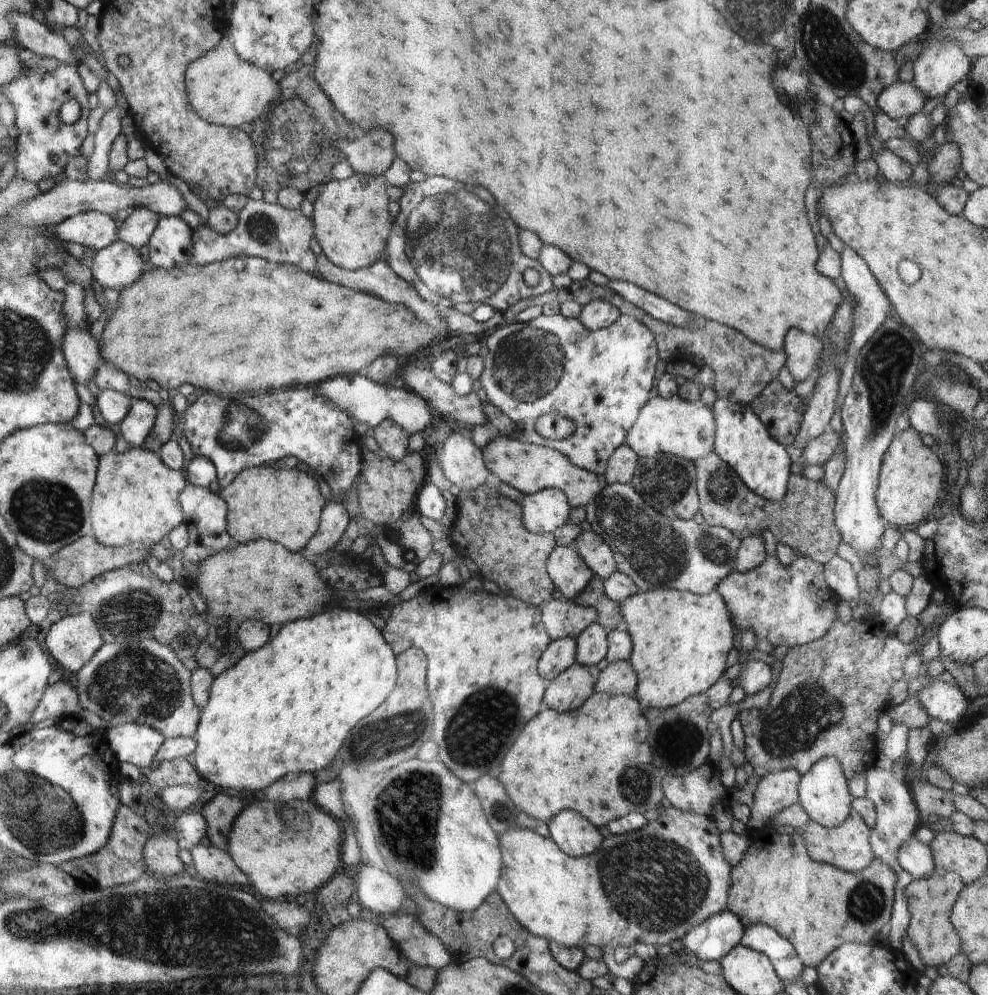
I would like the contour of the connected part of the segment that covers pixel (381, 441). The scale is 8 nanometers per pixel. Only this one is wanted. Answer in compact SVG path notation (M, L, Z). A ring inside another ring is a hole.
M394 419L381 421L370 433L390 458L401 461L407 456L409 434Z

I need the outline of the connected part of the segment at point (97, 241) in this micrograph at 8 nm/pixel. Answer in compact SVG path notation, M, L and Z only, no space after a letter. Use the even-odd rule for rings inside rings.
M86 211L63 220L53 231L62 241L78 242L96 251L117 240L117 224L111 215L100 211Z

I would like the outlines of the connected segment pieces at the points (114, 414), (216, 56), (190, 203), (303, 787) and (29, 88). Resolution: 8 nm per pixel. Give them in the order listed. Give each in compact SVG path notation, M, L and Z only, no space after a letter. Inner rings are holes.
M104 389L96 393L97 416L109 426L119 424L129 413L132 398L114 389Z
M230 32L228 35L224 33L216 48L189 64L185 70L185 84L191 108L200 118L234 128L242 128L242 124L248 124L260 116L266 104L279 96L280 88L271 72L256 68L241 58L235 50Z
M168 175L170 185L175 186L184 198L187 206L195 211L204 222L193 229L192 246L194 252L191 254L192 262L196 264L210 264L228 260L232 256L238 257L260 257L280 264L294 264L302 270L312 272L316 268L316 258L310 250L312 240L312 220L304 216L301 209L290 210L284 208L280 203L267 203L264 200L253 200L248 198L244 208L238 212L239 219L232 232L220 234L208 226L209 204L192 192L189 185L177 176Z
M288 773L264 790L265 798L272 802L312 800L315 778L313 773Z
M17 43L19 55L22 60L23 64L23 71L22 74L16 78L14 82L11 82L10 84L4 85L2 90L4 94L8 95L8 98L11 98L11 101L18 107L17 110L17 125L20 129L20 136L19 136L19 149L17 150L18 158L17 158L17 177L29 180L30 182L35 182L38 186L40 186L42 181L46 181L47 179L58 179L62 177L65 174L65 169L67 168L68 164L72 162L73 159L80 156L80 146L82 146L82 142L84 142L84 138L86 138L86 128L74 128L74 125L67 125L65 122L62 122L59 117L59 110L60 107L68 101L75 100L80 105L80 116L79 120L80 122L84 122L84 126L86 126L86 120L90 120L88 118L88 112L91 112L90 106L88 106L88 93L86 92L86 87L84 86L84 83L82 82L81 76L78 76L77 71L77 64L76 63L65 63L60 62L56 59L45 59L43 56L40 56L39 54L36 54L36 51L31 51L30 49L27 49L22 44Z

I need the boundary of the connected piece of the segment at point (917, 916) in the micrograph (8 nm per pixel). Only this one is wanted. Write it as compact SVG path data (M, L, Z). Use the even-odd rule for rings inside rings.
M934 873L928 878L909 879L905 888L905 897L910 913L909 927L907 935L911 938L914 946L918 949L920 958L926 966L939 967L946 965L952 957L961 950L961 938L951 923L951 910L958 895L964 886L963 879L956 873L945 873L944 875Z

